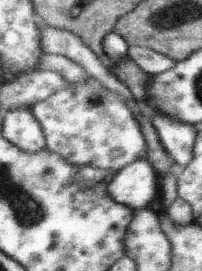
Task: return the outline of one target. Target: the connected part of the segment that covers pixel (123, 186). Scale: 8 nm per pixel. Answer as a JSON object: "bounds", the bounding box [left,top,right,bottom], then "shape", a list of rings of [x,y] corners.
{"bounds":[105,157,158,210],"shape":[[[142,157],[123,166],[109,180],[105,191],[114,202],[133,210],[146,209],[150,208],[148,204],[156,198],[158,182],[152,166]]]}

